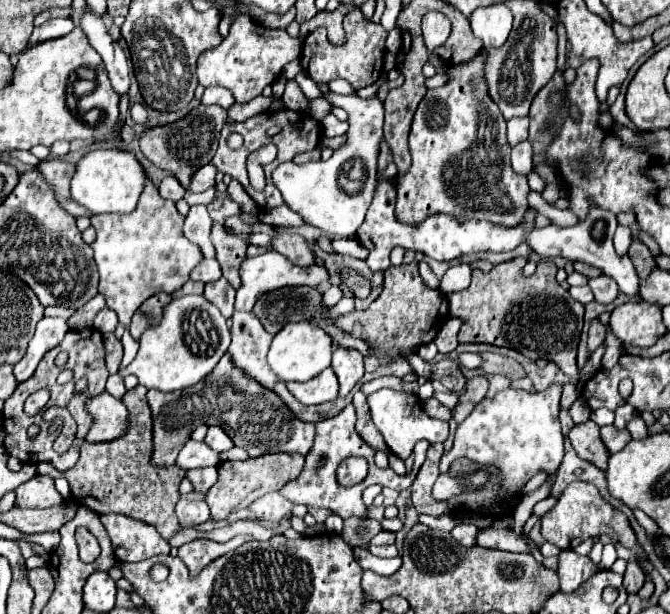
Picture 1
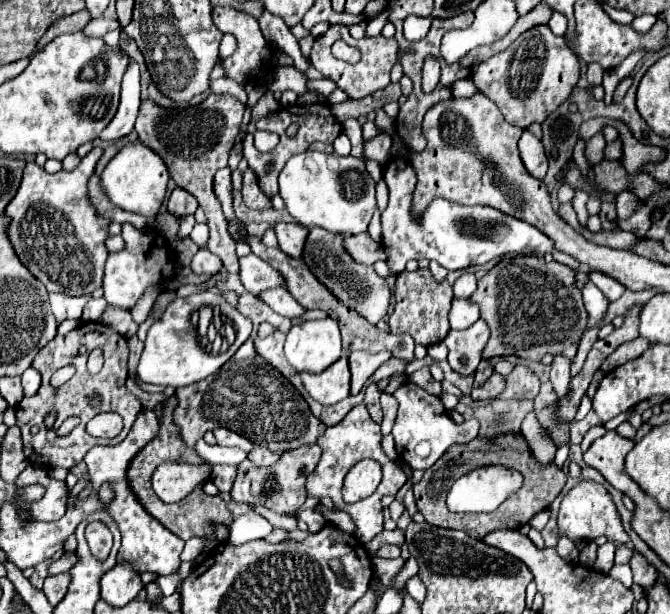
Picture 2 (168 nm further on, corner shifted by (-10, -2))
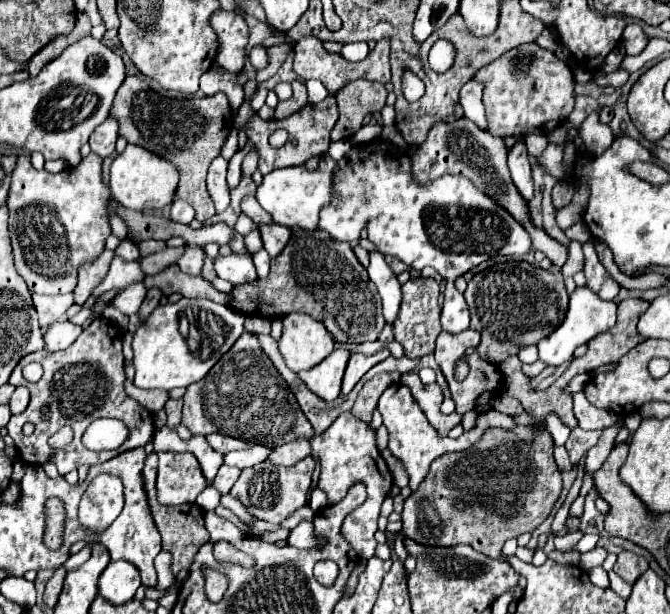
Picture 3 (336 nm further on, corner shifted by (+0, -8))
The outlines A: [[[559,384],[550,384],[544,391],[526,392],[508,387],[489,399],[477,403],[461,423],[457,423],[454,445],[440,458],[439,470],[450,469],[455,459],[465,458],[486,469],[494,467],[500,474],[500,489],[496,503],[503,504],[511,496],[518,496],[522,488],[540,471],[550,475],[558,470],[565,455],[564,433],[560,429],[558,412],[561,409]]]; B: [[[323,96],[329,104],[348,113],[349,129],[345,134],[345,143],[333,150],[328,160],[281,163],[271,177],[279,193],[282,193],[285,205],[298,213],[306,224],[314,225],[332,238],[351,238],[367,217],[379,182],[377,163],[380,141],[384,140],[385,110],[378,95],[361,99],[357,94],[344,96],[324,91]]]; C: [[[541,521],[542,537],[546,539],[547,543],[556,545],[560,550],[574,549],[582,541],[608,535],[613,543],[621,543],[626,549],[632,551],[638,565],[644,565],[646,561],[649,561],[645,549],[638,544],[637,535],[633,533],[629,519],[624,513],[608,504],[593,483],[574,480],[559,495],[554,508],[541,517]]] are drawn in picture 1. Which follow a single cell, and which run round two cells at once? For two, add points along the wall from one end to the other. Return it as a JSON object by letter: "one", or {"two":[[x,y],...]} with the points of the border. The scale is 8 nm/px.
{"A":"one","B":"one","C":"one"}

